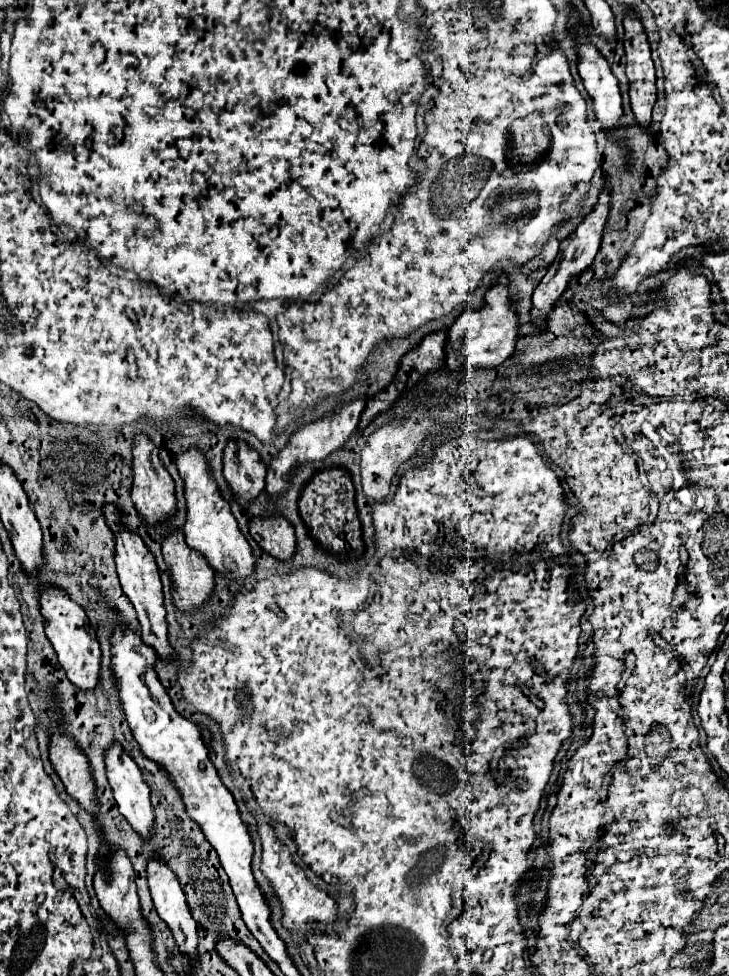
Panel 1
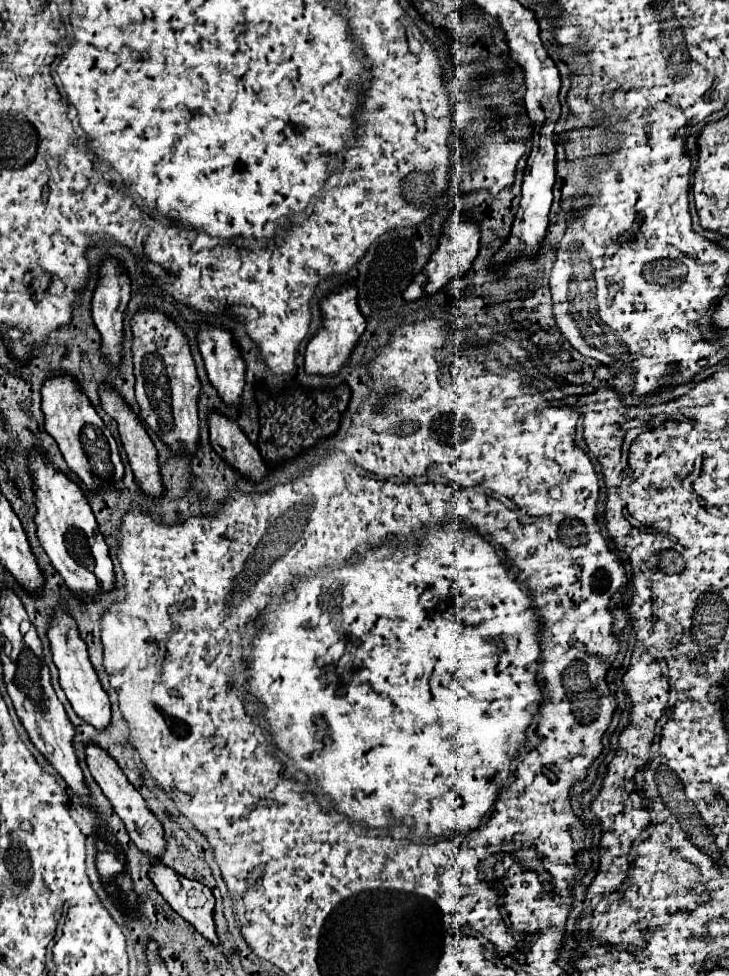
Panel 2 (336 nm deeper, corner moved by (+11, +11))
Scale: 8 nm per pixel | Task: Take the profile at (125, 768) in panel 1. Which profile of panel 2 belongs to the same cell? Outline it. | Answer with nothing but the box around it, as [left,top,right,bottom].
[48,605,110,731]

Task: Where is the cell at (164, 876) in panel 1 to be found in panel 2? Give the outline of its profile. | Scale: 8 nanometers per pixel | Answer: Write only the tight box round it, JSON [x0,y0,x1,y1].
[86,743,164,857]

